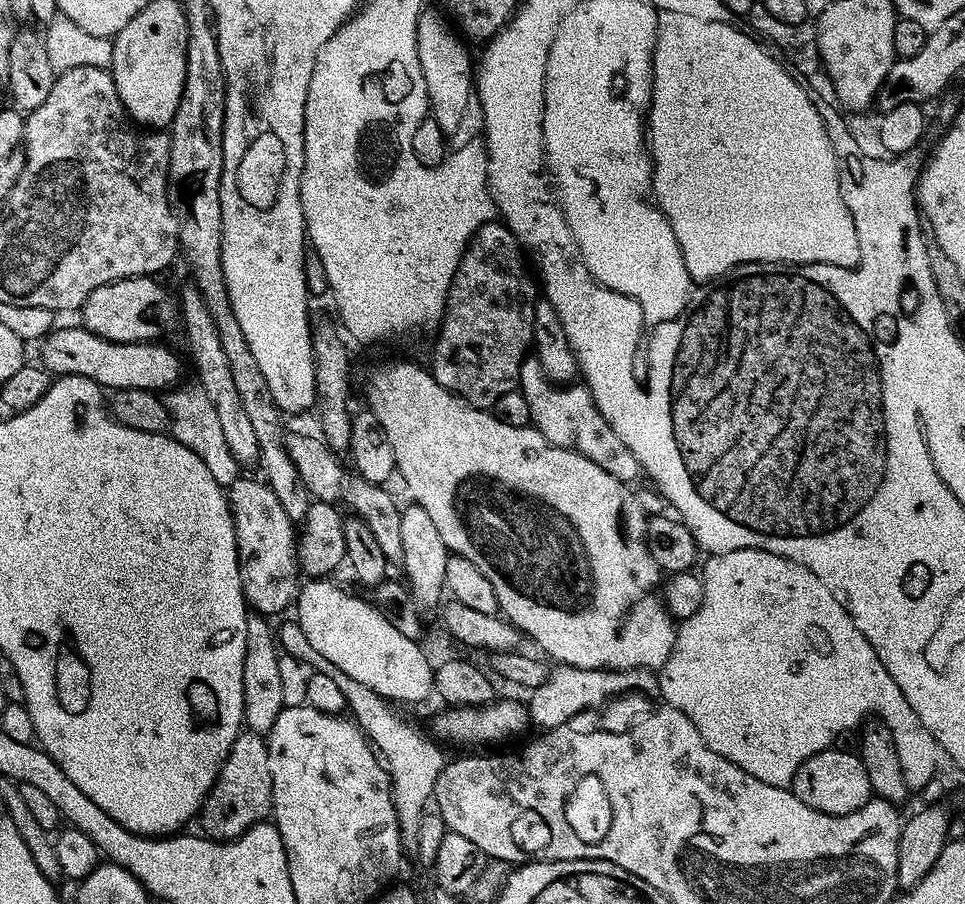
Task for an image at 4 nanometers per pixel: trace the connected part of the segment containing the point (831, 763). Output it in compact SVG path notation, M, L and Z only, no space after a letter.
M825 750L814 754L794 774L790 790L806 806L819 812L830 814L834 818L859 813L860 808L868 800L873 799L874 790L870 786L870 778L866 774L866 766L855 751L836 752Z

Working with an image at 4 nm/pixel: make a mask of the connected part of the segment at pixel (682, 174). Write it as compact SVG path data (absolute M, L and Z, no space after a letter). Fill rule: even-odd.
M664 14L659 17L656 29L656 45L652 51L652 104L648 108L646 121L646 147L652 158L654 198L674 230L674 238L686 262L686 270L692 275L693 281L716 282L742 264L833 264L849 270L859 268L858 230L852 211L844 200L840 157L830 142L821 109L763 46L747 31L739 32L734 24Z

